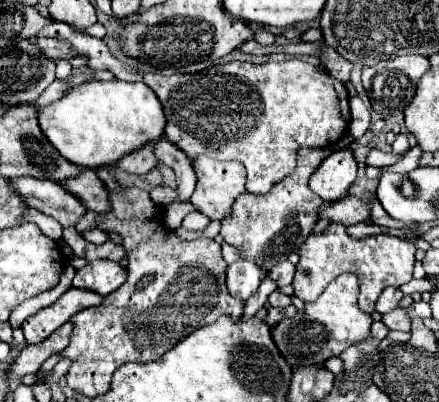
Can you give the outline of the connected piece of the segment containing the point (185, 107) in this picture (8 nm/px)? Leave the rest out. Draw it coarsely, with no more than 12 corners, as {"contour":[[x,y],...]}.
{"contour":[[53,22],[89,68],[147,84],[189,158],[239,160],[267,194],[333,146],[347,88],[299,58],[141,74]]}

